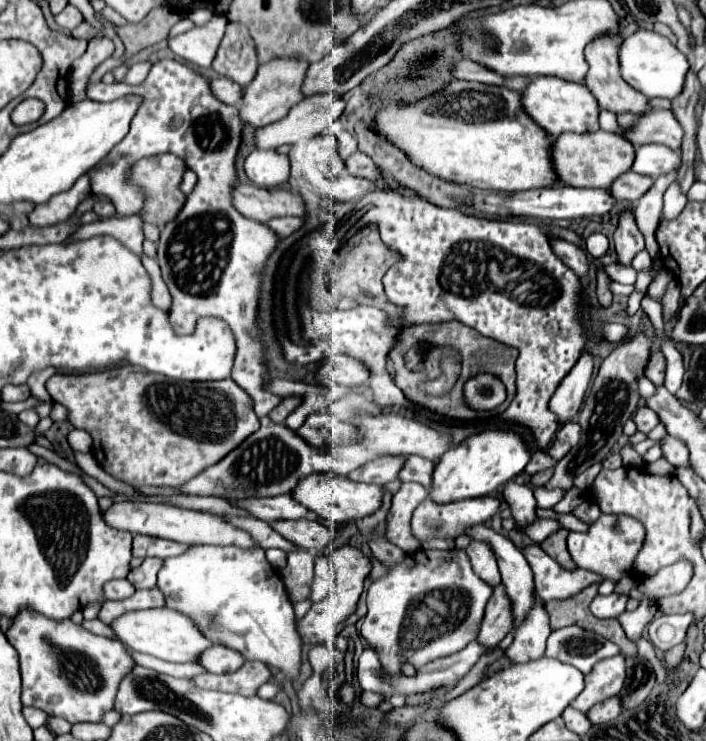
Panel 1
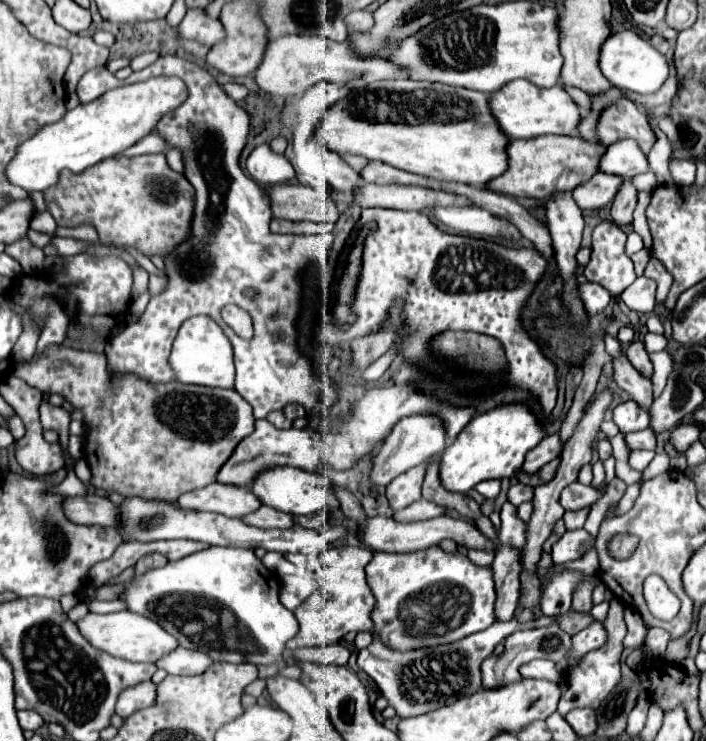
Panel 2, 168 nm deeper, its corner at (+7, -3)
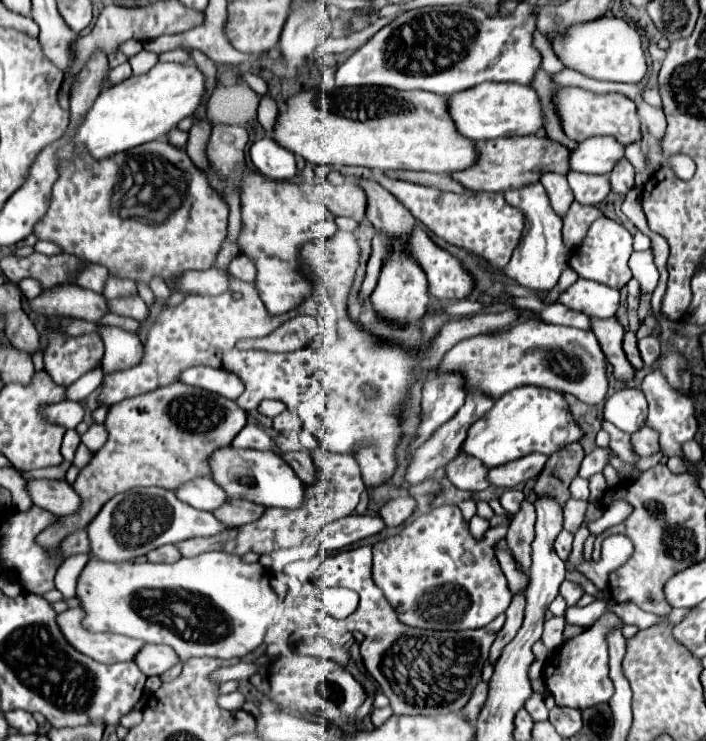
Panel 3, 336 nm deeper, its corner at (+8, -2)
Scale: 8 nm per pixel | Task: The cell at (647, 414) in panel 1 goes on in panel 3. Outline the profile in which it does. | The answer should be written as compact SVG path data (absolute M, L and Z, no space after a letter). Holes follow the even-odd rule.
M620 389L606 399L604 419L626 433L634 433L644 427L648 405L640 389Z

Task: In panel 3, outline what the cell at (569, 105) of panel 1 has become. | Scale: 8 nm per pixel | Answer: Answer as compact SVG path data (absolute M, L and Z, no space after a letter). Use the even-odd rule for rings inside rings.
M480 83L476 87L470 87L468 91L450 95L448 109L452 115L452 123L458 127L460 135L472 141L534 135L544 131L544 117L538 95L534 93L534 89L518 83Z

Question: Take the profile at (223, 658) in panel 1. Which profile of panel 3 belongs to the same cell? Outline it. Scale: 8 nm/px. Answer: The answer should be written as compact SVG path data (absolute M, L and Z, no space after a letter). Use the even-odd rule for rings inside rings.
M144 645L140 655L136 655L134 663L138 663L144 675L162 675L166 669L178 663L176 653L166 645Z

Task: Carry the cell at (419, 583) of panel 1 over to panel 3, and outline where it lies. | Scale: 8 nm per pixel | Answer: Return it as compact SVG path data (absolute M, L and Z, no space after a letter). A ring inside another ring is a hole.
M456 505L432 507L396 535L374 543L372 579L406 625L436 631L478 629L504 613L512 601L494 555L494 545L504 537L504 527L490 527L482 539L474 539Z

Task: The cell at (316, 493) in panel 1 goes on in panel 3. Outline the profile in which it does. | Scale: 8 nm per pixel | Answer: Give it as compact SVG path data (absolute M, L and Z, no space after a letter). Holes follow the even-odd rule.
M228 445L228 447L216 449L208 457L208 465L212 471L214 483L224 487L230 499L246 499L264 507L286 507L286 509L296 509L296 507L302 507L304 503L304 483L272 451L236 449Z

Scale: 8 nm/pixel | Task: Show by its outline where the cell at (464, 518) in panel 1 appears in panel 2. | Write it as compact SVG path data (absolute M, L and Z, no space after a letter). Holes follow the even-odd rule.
M417 500L413 502L411 506L395 512L395 520L397 522L419 522L419 520L429 520L429 518L435 518L435 516L441 516L445 514L447 508L445 506L439 506L439 504L433 504L429 500Z

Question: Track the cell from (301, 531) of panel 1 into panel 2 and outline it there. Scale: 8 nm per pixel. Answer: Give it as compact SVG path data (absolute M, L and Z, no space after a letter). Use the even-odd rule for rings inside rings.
M261 506L257 512L243 516L243 522L257 528L293 528L295 526L295 518L291 514L285 514L269 506Z

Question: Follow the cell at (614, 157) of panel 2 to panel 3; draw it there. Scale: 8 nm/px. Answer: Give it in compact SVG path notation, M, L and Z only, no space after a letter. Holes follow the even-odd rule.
M592 137L580 141L568 157L570 171L578 173L610 173L624 157L624 145L612 137Z

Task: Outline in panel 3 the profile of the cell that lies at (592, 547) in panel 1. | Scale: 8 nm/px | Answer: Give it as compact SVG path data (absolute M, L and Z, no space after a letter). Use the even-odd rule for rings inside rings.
M562 531L562 533L556 537L556 541L554 541L554 551L556 551L556 555L558 555L562 561L568 559L568 555L570 555L570 551L572 551L572 541L574 541L574 535L572 535L570 531Z

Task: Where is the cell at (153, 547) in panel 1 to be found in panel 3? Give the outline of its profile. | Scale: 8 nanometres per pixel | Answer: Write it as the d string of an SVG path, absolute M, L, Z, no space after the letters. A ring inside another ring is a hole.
M358 445L354 447L352 453L334 453L328 451L324 447L316 447L316 449L308 449L308 453L312 455L316 467L318 467L318 475L320 481L312 483L306 487L306 501L304 507L298 509L276 509L276 507L268 507L264 511L264 517L256 519L256 523L248 523L244 527L232 527L228 531L224 531L224 535L212 535L212 537L194 537L194 539L186 539L178 543L178 549L182 553L182 557L196 557L200 553L206 551L228 551L234 555L244 555L248 551L254 551L258 555L266 555L272 553L276 549L286 549L286 547L294 547L304 543L308 537L318 535L320 529L324 529L328 523L342 519L346 515L350 515L360 499L360 493L364 491L364 483L360 477L360 465L354 459L354 453L358 451Z

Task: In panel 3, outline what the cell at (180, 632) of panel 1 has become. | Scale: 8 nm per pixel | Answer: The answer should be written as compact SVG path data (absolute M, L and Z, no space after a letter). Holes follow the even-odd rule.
M66 609L56 617L60 623L60 631L76 651L96 659L98 663L118 663L118 661L132 661L134 655L144 647L144 641L132 639L126 635L116 633L90 633L80 625L82 611L80 609Z

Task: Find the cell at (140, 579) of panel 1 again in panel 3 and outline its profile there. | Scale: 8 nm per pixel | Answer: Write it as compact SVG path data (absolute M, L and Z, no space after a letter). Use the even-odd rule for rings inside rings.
M162 545L148 553L148 561L152 561L152 563L176 563L180 557L182 555L176 545Z

